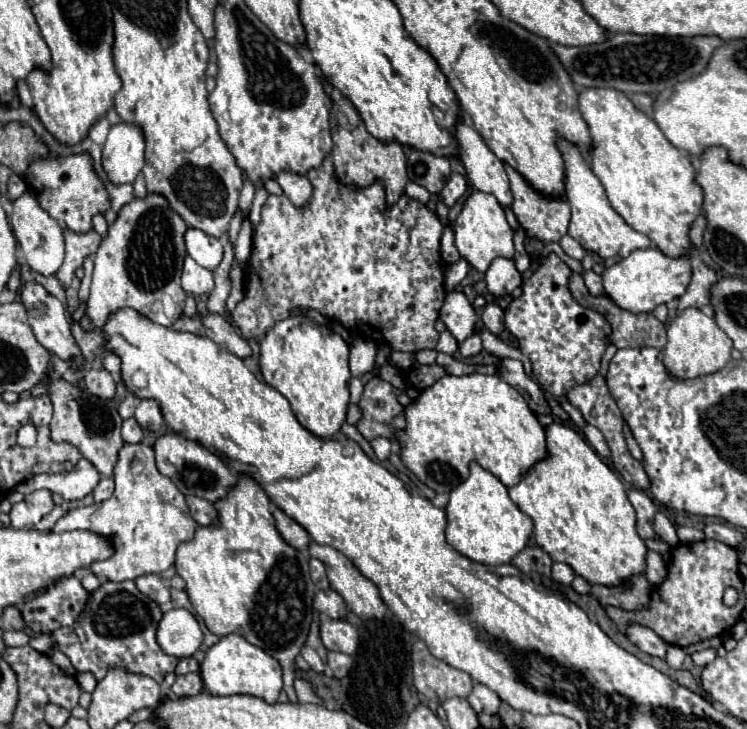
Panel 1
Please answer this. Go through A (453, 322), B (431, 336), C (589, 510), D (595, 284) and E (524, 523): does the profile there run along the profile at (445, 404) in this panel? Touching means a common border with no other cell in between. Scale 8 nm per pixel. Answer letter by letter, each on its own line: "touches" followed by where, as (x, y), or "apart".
A: apart
B: apart
C: touches (536, 462)
D: apart
E: touches (483, 468)

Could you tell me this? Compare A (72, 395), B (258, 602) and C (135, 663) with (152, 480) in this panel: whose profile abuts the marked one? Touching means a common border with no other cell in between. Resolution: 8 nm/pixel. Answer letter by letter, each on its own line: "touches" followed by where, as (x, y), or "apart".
A: touches (116, 460)
B: touches (183, 542)
C: touches (120, 581)

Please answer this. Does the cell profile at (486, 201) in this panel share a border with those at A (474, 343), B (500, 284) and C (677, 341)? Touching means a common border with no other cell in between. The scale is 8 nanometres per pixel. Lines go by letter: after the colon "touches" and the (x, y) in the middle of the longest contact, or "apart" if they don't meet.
A: apart
B: touches (496, 258)
C: apart

